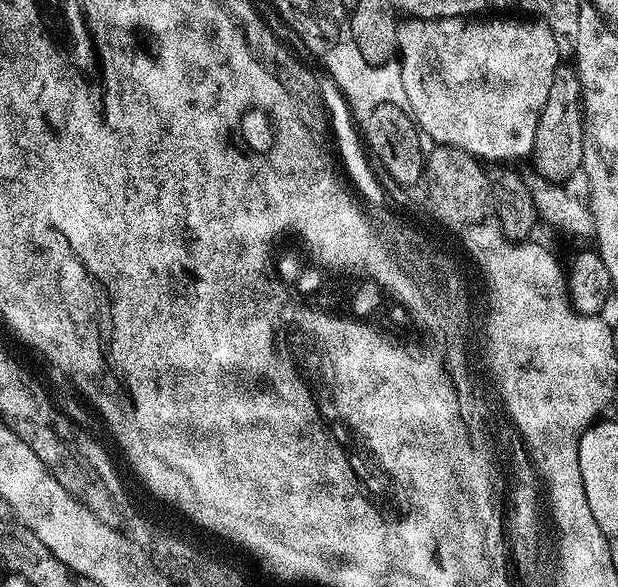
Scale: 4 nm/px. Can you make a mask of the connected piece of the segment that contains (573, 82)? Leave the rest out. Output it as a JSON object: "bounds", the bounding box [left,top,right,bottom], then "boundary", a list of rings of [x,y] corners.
{"bounds":[530,67,584,183],"boundary":[[[561,67],[556,70],[554,83],[550,83],[550,95],[546,95],[546,107],[542,107],[540,118],[536,124],[536,138],[530,154],[530,162],[545,177],[548,183],[568,183],[572,176],[582,169],[582,131],[584,118],[580,104],[580,80],[576,77],[575,68]]]}

